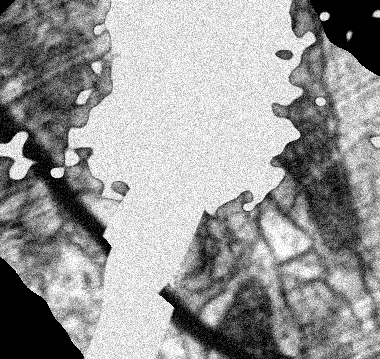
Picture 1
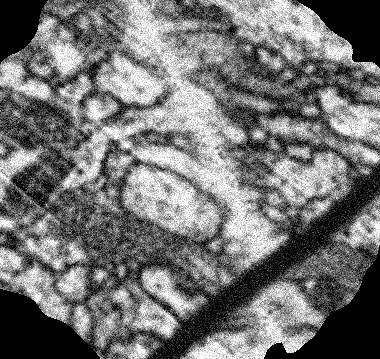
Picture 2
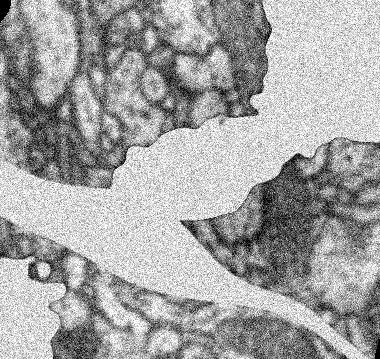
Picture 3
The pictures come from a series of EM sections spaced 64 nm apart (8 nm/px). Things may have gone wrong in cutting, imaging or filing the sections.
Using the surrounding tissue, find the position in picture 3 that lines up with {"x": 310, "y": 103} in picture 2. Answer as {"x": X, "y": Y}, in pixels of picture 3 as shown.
{"x": 59, "y": 103}

